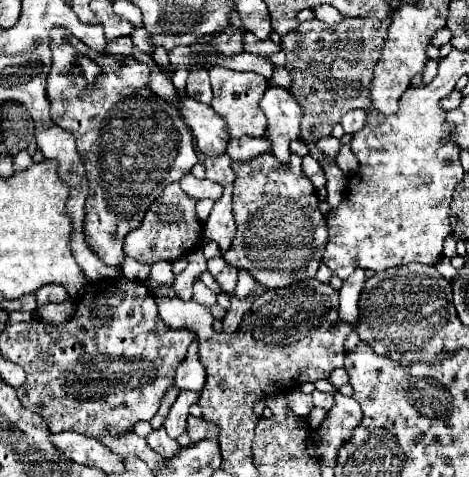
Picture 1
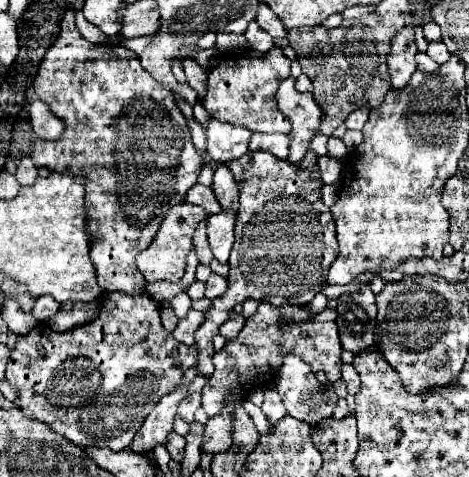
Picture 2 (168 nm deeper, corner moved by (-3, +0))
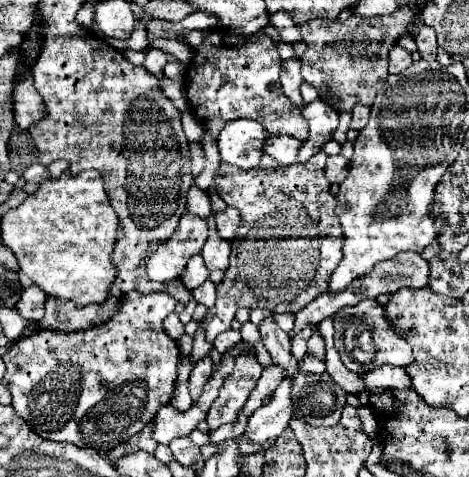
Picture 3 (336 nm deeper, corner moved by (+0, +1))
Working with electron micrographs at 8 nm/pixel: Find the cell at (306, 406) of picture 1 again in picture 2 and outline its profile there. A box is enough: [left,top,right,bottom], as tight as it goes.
[275,355,337,425]

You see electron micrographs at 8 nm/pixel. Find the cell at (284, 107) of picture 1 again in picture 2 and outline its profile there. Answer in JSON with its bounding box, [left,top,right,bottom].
[275,77,323,163]

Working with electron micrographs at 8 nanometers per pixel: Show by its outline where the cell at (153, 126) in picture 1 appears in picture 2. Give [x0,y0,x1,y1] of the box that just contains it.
[31,9,203,295]

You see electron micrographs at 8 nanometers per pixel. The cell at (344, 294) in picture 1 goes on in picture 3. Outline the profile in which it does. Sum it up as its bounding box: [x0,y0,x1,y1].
[334,300,414,376]

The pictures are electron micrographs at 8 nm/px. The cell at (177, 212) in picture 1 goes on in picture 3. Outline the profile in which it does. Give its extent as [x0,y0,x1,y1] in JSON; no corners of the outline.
[146,214,208,280]

